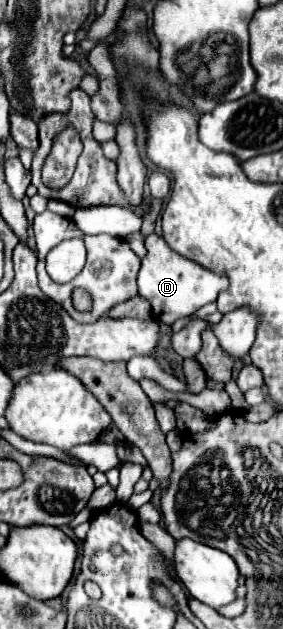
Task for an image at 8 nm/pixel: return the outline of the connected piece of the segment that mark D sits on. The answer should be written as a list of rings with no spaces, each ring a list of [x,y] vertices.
[[[156,234],[146,238],[146,248],[148,254],[142,258],[142,268],[138,272],[138,294],[150,302],[152,316],[158,322],[174,324],[178,318],[194,314],[198,308],[214,302],[228,286],[226,274],[216,274],[198,262],[182,258],[164,242],[164,238]]]

